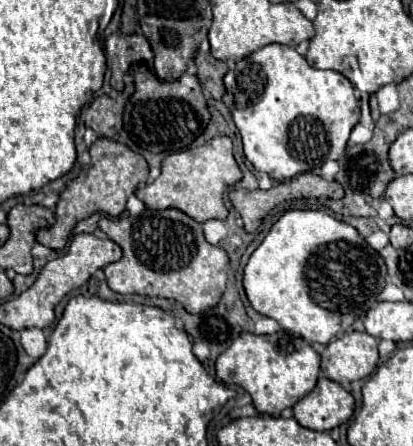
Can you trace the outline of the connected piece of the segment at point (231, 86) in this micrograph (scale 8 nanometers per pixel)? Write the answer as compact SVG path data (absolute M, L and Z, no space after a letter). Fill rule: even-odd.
M280 43L266 45L256 53L236 63L236 69L224 77L226 97L232 119L242 135L244 155L256 171L268 173L274 181L288 181L300 173L318 169L324 161L340 159L344 155L352 127L360 119L360 105L354 95L352 83L338 71L320 71L306 63L296 49Z

